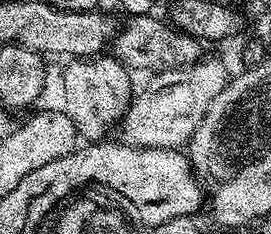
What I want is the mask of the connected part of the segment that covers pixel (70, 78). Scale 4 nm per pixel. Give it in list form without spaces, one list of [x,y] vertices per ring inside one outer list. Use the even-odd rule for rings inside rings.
[[[115,56],[79,58],[68,63],[61,74],[61,94],[65,97],[63,109],[77,129],[78,139],[86,143],[99,142],[110,137],[109,129],[116,127],[129,110],[135,97],[131,71]]]

